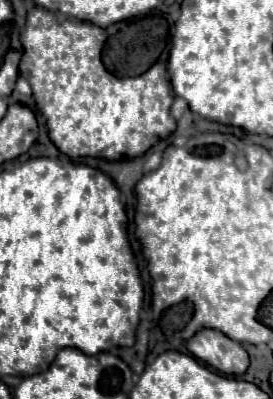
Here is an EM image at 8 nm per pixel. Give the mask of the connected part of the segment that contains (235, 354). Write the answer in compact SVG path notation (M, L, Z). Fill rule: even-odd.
M201 330L197 336L187 340L187 350L213 370L225 374L225 376L241 376L249 368L249 356L245 348L229 340L227 336L221 336L221 332L213 330Z

